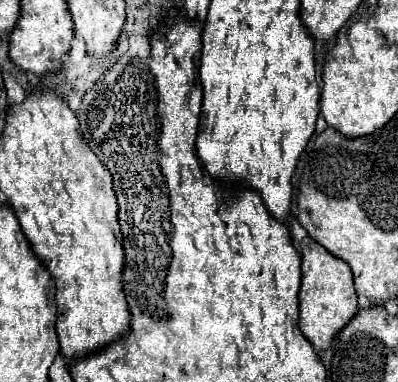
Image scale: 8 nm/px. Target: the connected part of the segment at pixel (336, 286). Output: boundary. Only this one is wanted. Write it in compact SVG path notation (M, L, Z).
M311 237L299 243L301 251L301 289L299 289L299 327L317 351L329 349L337 335L357 313L357 295L353 289L353 275L343 259L331 255Z

